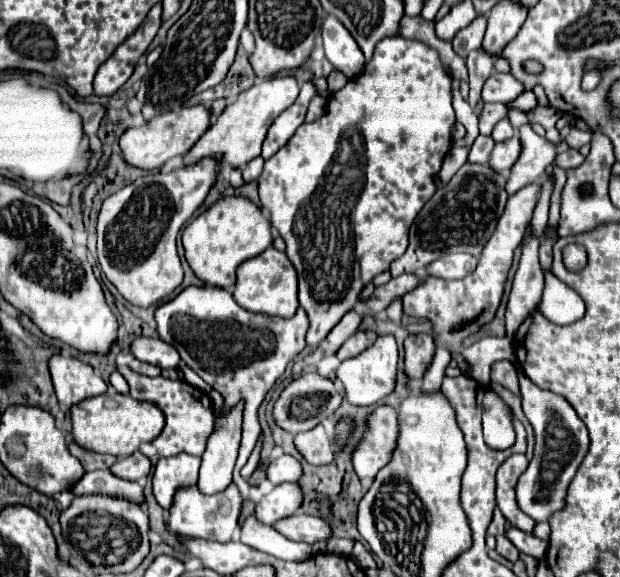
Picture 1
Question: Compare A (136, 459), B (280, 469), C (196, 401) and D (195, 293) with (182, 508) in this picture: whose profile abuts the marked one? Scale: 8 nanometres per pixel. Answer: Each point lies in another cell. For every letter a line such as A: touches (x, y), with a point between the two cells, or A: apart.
A: apart
B: apart
C: apart
D: touches (238, 490)

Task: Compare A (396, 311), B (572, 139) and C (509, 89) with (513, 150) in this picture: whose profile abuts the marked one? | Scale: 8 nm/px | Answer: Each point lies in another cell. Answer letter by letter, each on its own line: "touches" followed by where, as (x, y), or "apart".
A: apart
B: apart
C: apart

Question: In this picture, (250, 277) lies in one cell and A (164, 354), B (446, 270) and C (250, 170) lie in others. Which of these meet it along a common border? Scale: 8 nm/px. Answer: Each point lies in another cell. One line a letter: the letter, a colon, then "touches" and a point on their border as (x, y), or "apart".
A: apart
B: apart
C: apart

